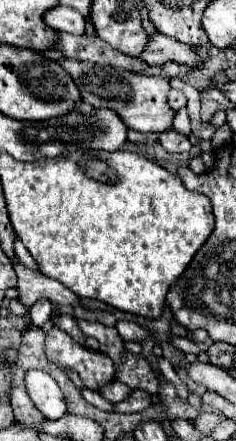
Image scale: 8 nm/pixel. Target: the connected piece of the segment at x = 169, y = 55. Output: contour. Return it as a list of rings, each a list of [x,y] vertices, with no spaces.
[[[161,33],[149,35],[149,41],[141,53],[141,61],[151,67],[159,67],[167,61],[177,61],[177,63],[185,63],[185,65],[201,63],[201,59],[193,53],[193,49],[189,45],[171,41],[169,37],[163,37]]]

